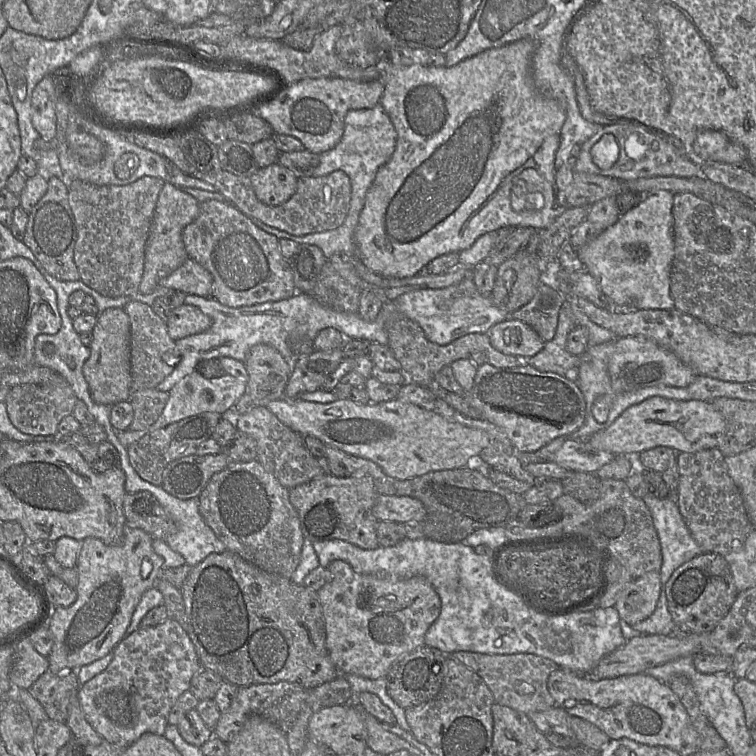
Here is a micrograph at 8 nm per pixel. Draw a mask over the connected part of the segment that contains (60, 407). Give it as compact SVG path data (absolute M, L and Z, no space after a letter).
M51 373L47 381L12 387L5 404L11 423L22 433L32 436L58 435L62 419L73 413L78 398L71 385L59 373Z

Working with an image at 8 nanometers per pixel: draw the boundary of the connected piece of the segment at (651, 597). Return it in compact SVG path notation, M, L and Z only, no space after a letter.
M651 571L626 585L618 597L615 608L621 619L629 625L634 625L653 614L660 593L660 572Z

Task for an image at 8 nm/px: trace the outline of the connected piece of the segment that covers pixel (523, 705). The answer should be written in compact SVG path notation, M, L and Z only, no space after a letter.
M459 651L447 656L477 673L492 692L495 703L525 714L546 711L556 706L548 689L550 674L560 668L553 660L531 653L497 655Z

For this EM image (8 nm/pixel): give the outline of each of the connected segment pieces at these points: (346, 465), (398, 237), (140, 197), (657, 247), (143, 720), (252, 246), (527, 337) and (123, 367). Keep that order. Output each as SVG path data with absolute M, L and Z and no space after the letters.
M325 446L326 471L338 478L354 476L370 476L378 495L407 496L418 499L425 507L426 516L421 522L424 536L441 543L461 543L479 529L506 528L515 521L521 510L527 505L522 495L510 492L494 484L482 465L466 466L459 469L430 472L425 475L407 480L398 480L384 473L382 468L371 460L347 454L335 447Z
M522 39L504 45L502 47L491 48L486 51L483 51L473 57L461 61L460 63L456 64L453 67L446 67L446 66L432 67L428 65L419 65L419 64L405 66L405 65L392 63L389 60L388 56L385 57L383 60L379 61L379 63L375 65L376 67L381 67L381 76L378 81L381 81L385 84L385 90L381 97L380 103L384 107L385 111L389 115L390 119L392 120L396 128L397 145L390 160L385 165L383 165L381 168L378 169L373 182L366 193L364 206L361 210L359 221L354 232L354 241L357 248L357 256L369 269L387 277L394 277L394 278L411 277L424 271L427 265L432 260L434 260L439 256L452 252L461 252L463 250L466 250L467 248L471 247L478 238L480 238L482 235L488 232L497 231L500 228L510 227L510 226L516 228L532 227L536 230L543 230L544 228L547 228L549 225L551 225L556 220L556 218L563 213L563 211L566 208L569 208L564 201L564 194L560 194L555 186L555 175L557 170L555 167L555 155L557 149L559 148L560 132L566 119L566 113L555 100L542 96L535 89L531 76L531 64L532 64L534 51L535 51L535 45L533 44L533 42L527 39Z
M152 176L121 186L97 186L78 179L68 182L68 200L77 228L74 260L80 280L87 286L110 298L139 292L145 245L164 184L163 179Z
M670 191L648 194L617 222L578 249L578 257L618 306L637 310L671 310L670 274L674 257L673 199Z
M169 617L158 625L139 627L132 634L124 637L114 648L113 652L114 658L108 667L98 675L94 676L88 682L81 685L78 690L79 702L86 720L92 726L92 728L104 738L104 740L118 746L128 747L137 741L144 733L153 733L163 736L166 726L168 725L168 715L172 706L182 693L189 690L192 677L203 669L189 635L175 619Z
M228 201L201 202L197 217L182 231L182 240L188 257L211 274L211 297L225 306L274 302L298 292L290 264L280 252L279 239L260 229Z
M508 318L487 333L491 345L506 355L532 357L545 346L545 341L528 324Z
M108 308L98 314L92 330L91 355L83 366L91 397L98 404L115 405L132 395L130 365L130 320L123 308Z

